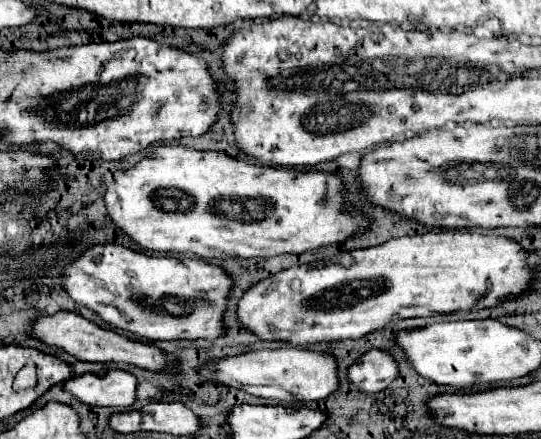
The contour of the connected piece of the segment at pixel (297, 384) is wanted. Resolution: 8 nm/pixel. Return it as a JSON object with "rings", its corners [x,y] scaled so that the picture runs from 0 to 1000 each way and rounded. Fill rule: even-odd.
{"rings":[[[523,788],[512,797],[464,797],[434,815],[412,815],[401,825],[383,825],[368,847],[383,866],[397,866],[416,879],[453,888],[468,902],[501,911],[545,911],[545,916],[582,916],[627,888],[623,820],[604,802],[575,802],[549,788]]]}

